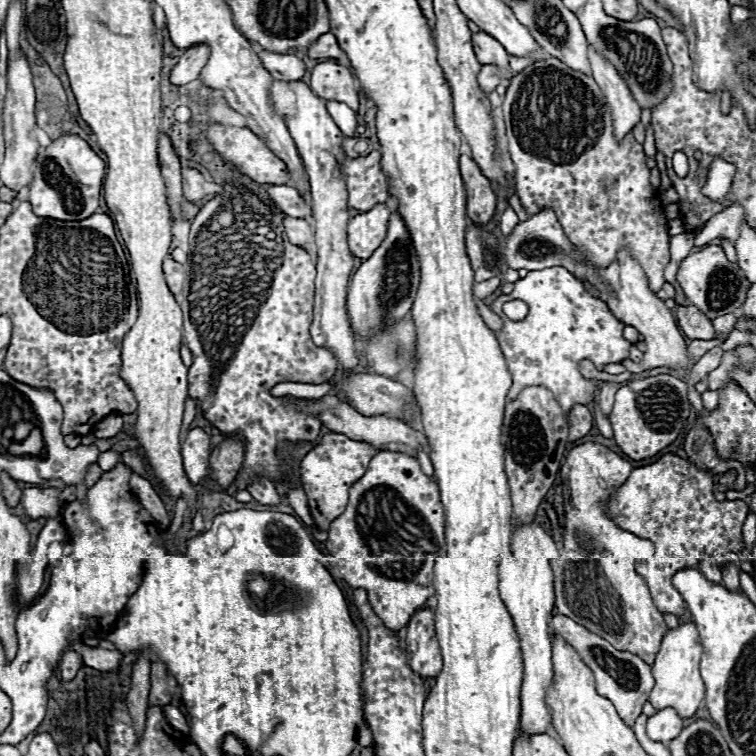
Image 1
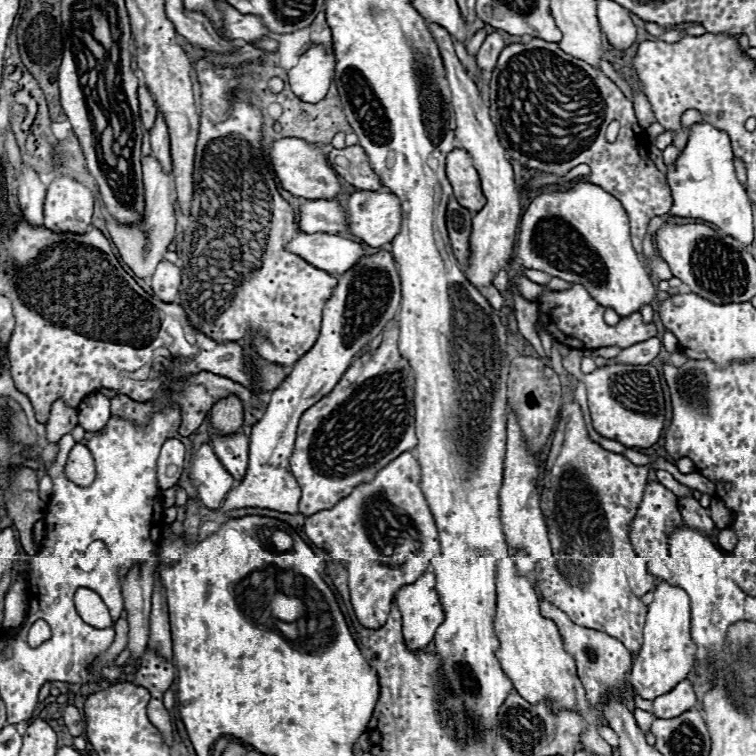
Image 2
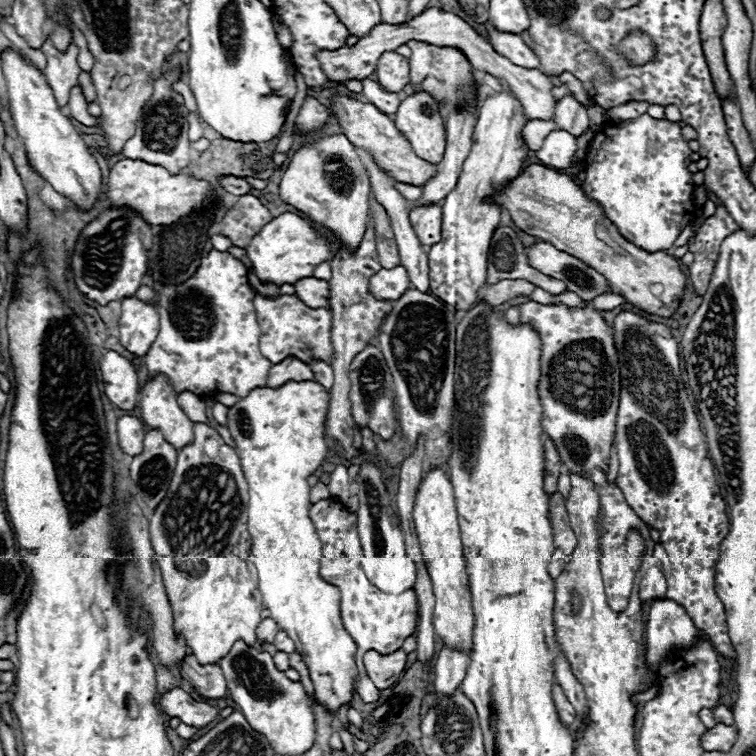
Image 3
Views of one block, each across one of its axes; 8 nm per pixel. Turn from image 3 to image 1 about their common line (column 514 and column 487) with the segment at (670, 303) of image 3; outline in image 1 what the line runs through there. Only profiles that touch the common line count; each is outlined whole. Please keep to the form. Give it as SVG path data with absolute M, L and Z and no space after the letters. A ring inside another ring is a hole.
M460 156L460 174L468 192L468 218L474 224L488 224L496 212L496 194L490 180L468 156Z

